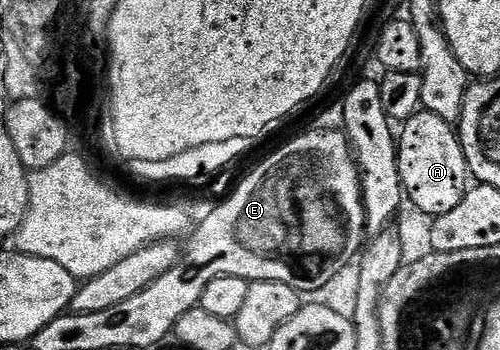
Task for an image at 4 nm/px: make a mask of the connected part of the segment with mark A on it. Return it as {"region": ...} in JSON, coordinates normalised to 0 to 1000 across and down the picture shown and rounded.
{"region":[[[848,314],[832,320],[798,366],[794,460],[804,551],[828,597],[868,623],[910,600],[926,577],[942,526],[938,477],[922,426],[922,391],[908,357],[894,351],[878,326]]]}

